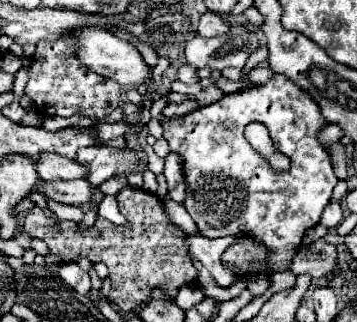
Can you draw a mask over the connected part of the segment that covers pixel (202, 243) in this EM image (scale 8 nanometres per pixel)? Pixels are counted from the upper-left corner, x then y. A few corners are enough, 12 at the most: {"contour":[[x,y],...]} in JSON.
{"contour":[[242,234],[227,239],[187,235],[187,253],[229,287],[235,275],[225,271],[221,255]]}

